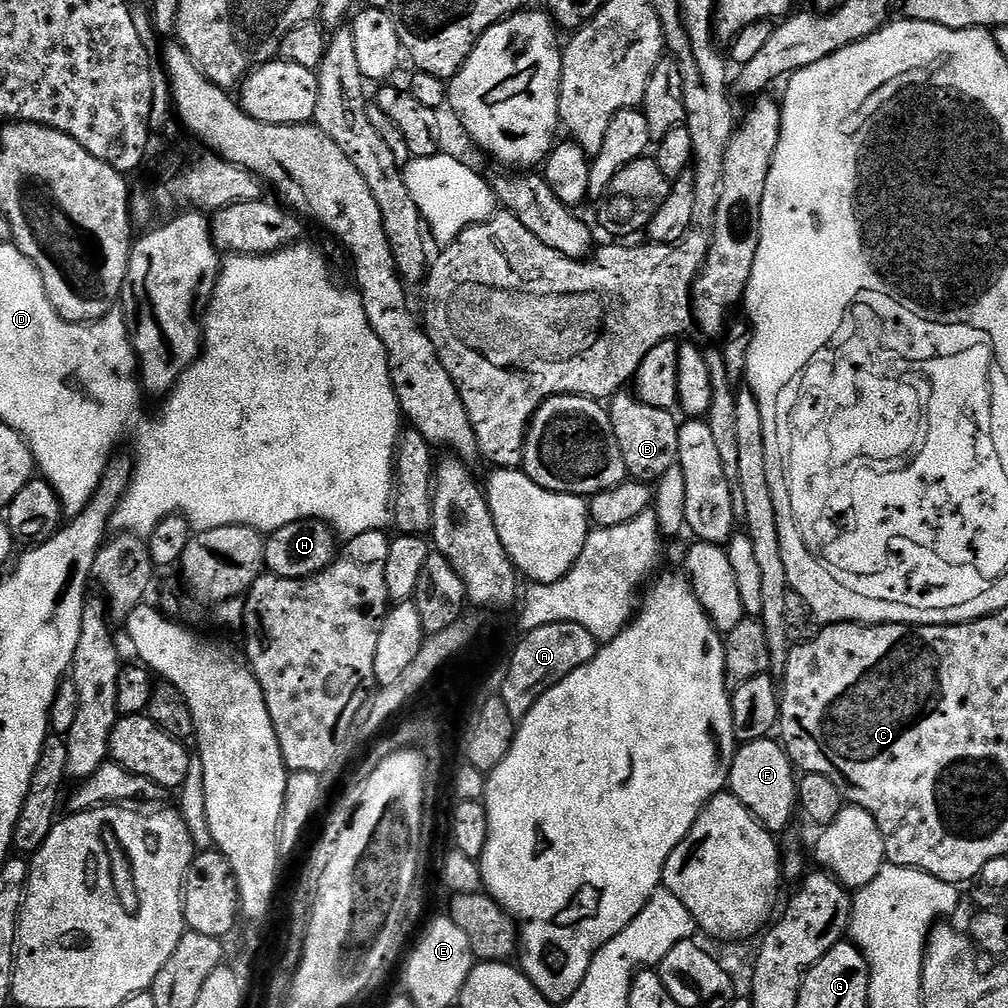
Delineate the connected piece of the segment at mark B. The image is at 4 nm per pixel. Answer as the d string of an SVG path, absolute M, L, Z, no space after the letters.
M617 394L610 400L610 435L616 440L626 462L629 477L636 482L659 481L678 464L678 430L680 424L667 408L646 406L635 395Z

